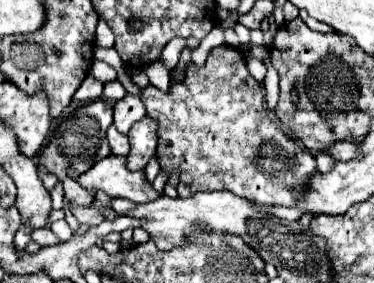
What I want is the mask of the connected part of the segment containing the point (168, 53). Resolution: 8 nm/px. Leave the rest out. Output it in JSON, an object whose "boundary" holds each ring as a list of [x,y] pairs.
{"boundary":[[[195,37],[189,38],[174,38],[162,50],[160,61],[169,69],[172,70],[178,64],[181,52],[184,48],[196,48],[200,44],[200,40]]]}

